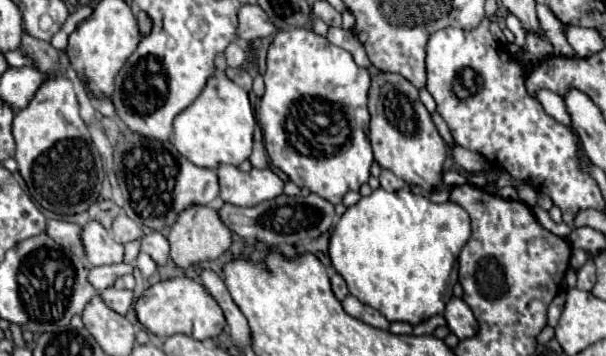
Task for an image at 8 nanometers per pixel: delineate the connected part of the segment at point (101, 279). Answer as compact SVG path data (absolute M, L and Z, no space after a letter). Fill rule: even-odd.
M114 263L114 265L102 265L102 267L94 267L88 275L88 281L94 285L96 291L104 291L108 287L114 285L114 281L120 275L132 273L134 267L130 263Z

